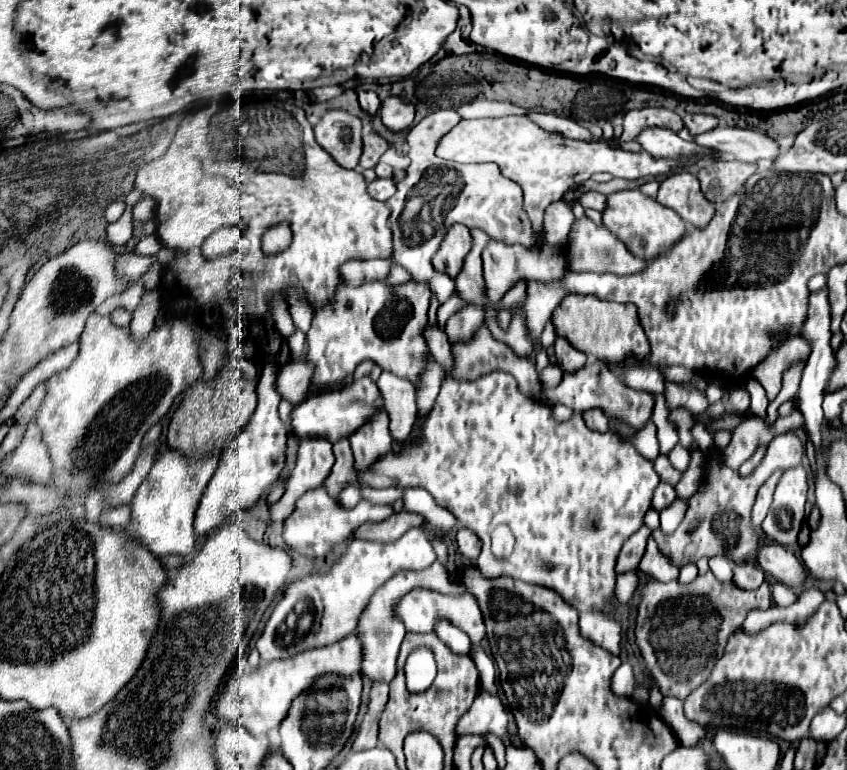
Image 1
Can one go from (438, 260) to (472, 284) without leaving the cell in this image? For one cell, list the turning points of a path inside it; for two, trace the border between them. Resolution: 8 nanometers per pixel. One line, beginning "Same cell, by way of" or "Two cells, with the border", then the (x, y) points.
Two cells, with the border (454, 278), (461, 272), (465, 257), (472, 247), (470, 228)

